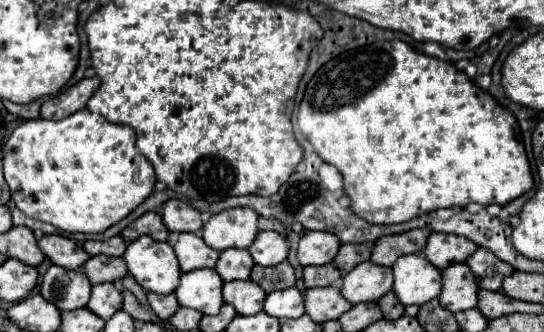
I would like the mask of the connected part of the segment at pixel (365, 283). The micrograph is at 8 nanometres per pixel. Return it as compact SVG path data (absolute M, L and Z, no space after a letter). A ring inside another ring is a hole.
M362 262L342 276L342 296L350 304L376 302L392 290L392 268Z

